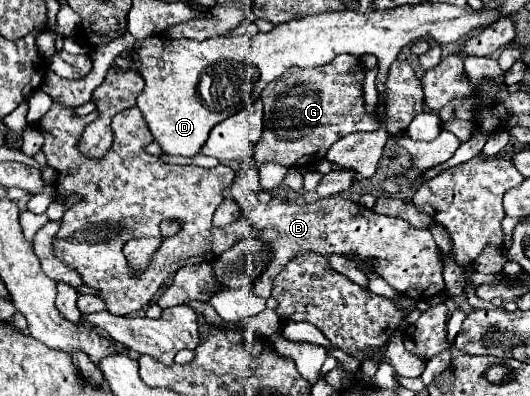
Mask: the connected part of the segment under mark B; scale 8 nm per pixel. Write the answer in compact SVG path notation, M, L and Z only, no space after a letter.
M249 194L249 198L237 202L241 204L241 212L259 230L259 238L267 242L267 250L273 256L267 272L253 286L255 294L261 298L271 296L275 276L293 258L297 258L297 252L315 252L321 256L337 254L347 260L357 258L361 262L359 268L379 272L379 276L389 286L413 300L431 300L445 290L443 260L429 228L413 228L411 224L407 224L407 220L377 214L341 196L321 198L305 206L289 204L277 194L273 194L269 204L261 204L255 194Z

